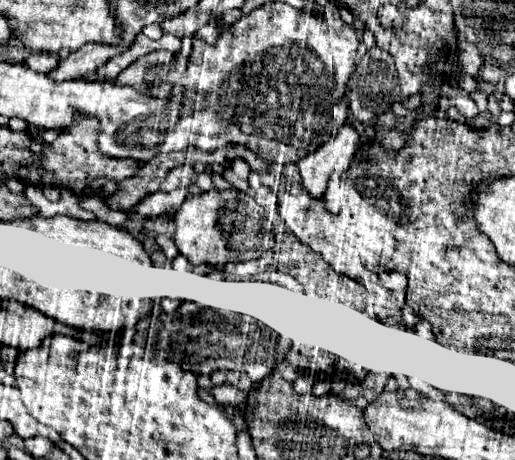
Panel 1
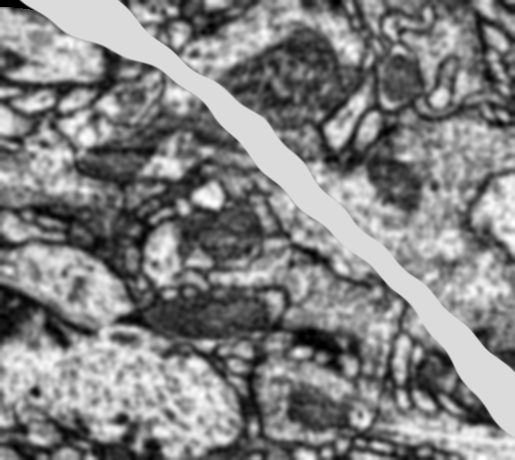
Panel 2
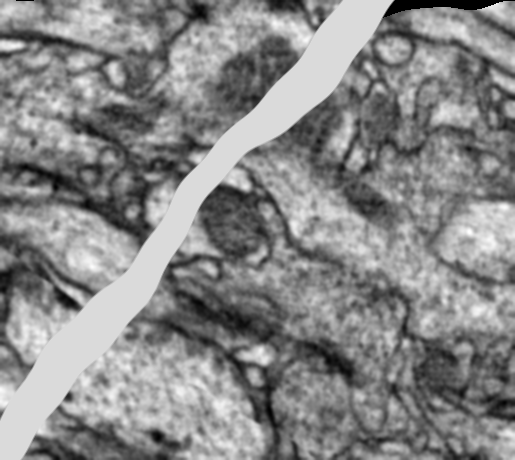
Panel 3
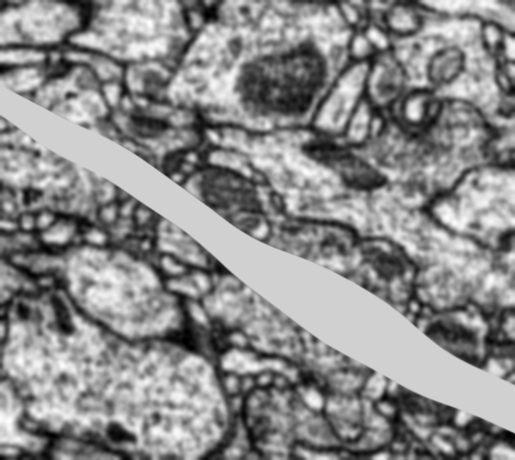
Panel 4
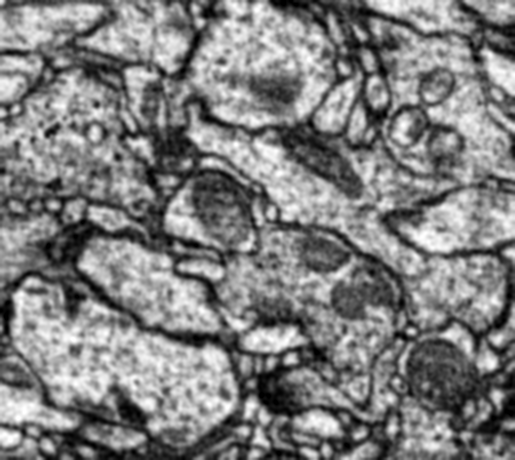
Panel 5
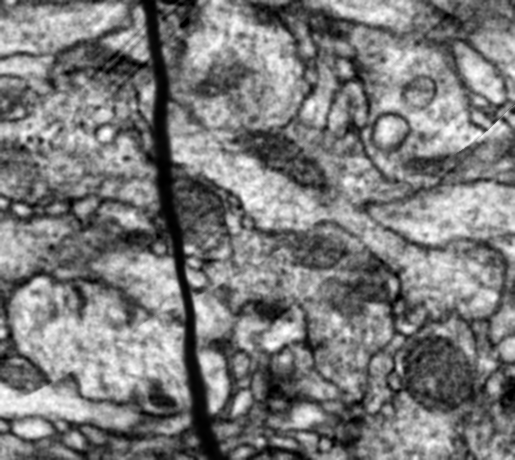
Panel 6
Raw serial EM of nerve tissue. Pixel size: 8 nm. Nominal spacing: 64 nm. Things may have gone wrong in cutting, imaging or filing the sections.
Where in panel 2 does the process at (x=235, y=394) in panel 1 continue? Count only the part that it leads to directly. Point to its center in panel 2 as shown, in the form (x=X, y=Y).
(x=235, y=365)

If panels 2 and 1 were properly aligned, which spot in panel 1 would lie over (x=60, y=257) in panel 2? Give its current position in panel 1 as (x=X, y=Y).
(x=87, y=231)

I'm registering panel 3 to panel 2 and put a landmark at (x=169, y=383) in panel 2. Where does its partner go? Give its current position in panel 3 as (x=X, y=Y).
(x=205, y=402)

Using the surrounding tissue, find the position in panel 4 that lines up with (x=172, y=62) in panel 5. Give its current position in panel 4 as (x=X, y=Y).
(x=174, y=59)

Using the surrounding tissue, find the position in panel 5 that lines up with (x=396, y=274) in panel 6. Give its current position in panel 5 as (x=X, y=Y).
(x=398, y=277)

